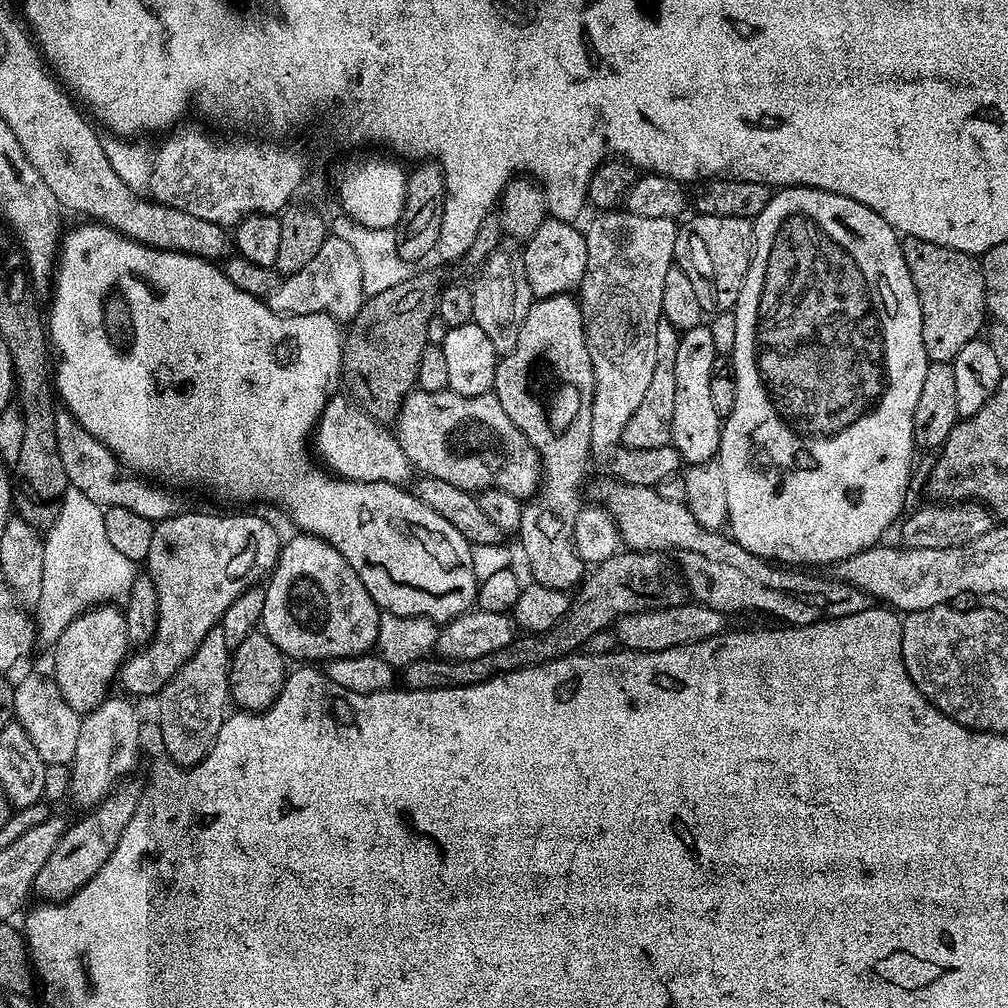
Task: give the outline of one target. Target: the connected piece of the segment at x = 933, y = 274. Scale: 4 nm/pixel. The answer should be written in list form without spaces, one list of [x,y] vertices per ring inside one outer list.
[[[904,236],[902,243],[906,266],[922,310],[922,342],[928,359],[951,362],[966,342],[981,335],[980,327],[986,319],[987,294],[981,261],[962,250],[950,250],[922,238]]]

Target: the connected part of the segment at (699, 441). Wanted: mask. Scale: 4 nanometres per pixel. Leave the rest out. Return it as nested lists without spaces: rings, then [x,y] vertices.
[[[707,323],[694,326],[680,334],[678,355],[674,358],[674,422],[672,423],[673,449],[688,464],[701,464],[713,459],[720,450],[720,429],[722,418],[714,410],[710,398],[710,378],[714,362],[718,358],[714,337]]]

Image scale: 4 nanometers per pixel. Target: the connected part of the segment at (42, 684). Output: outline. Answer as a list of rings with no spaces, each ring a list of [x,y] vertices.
[[[24,676],[15,681],[12,693],[14,706],[12,714],[15,723],[26,730],[30,742],[34,742],[34,750],[44,759],[45,765],[71,765],[74,749],[78,743],[81,713],[73,710],[70,702],[62,698],[62,690],[58,690],[55,679],[44,676]]]

